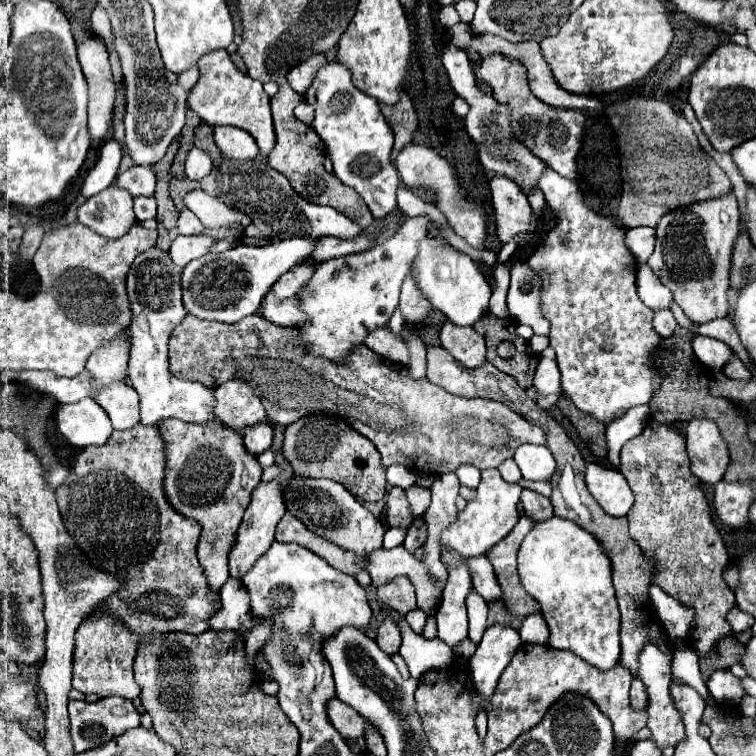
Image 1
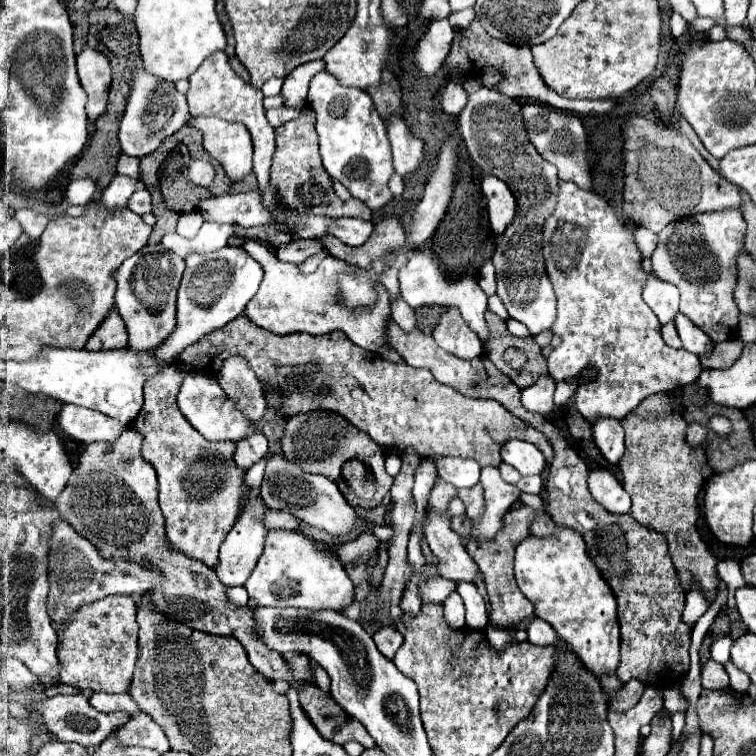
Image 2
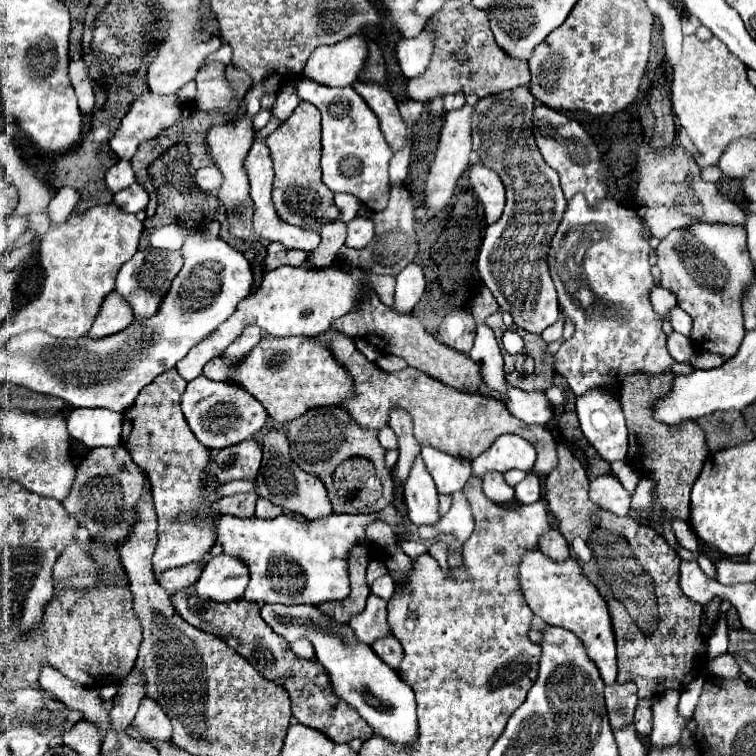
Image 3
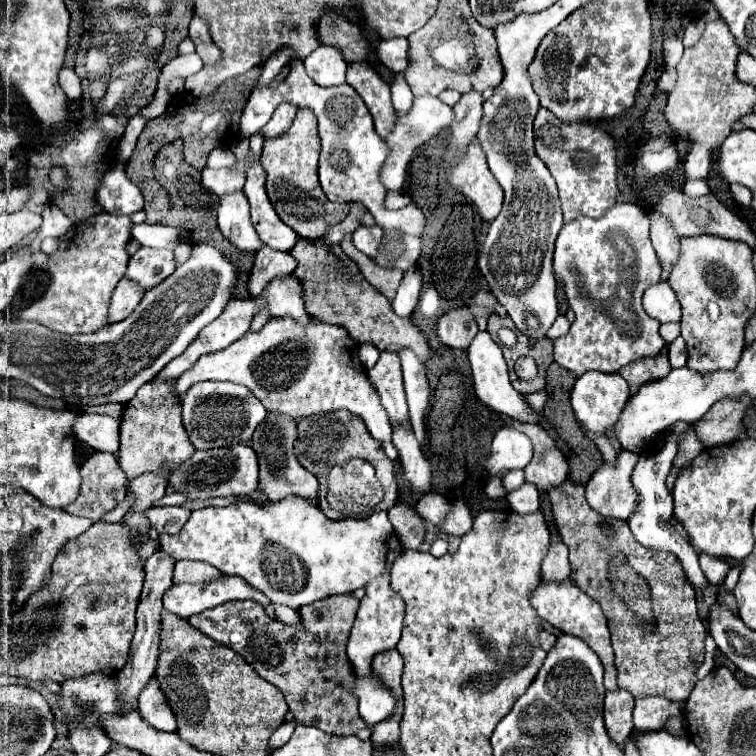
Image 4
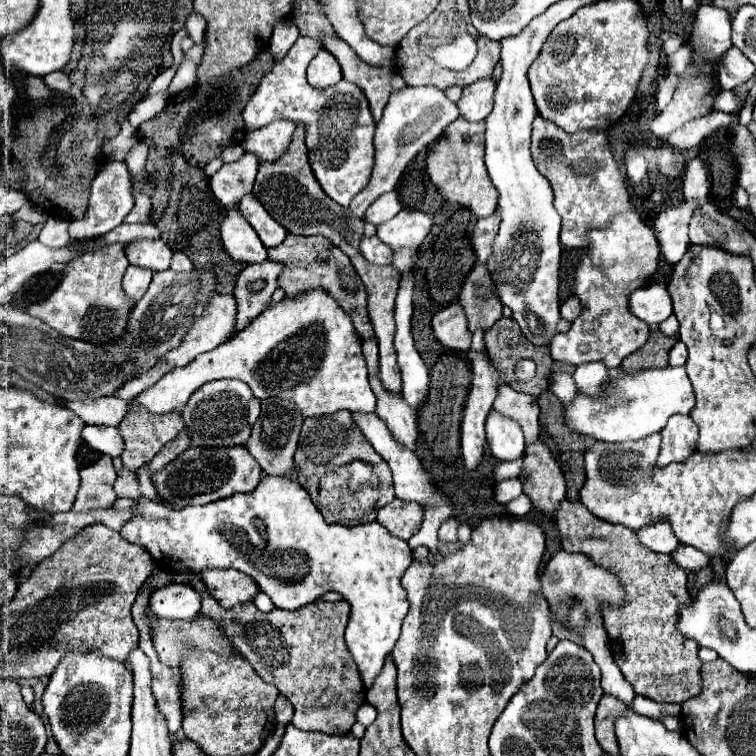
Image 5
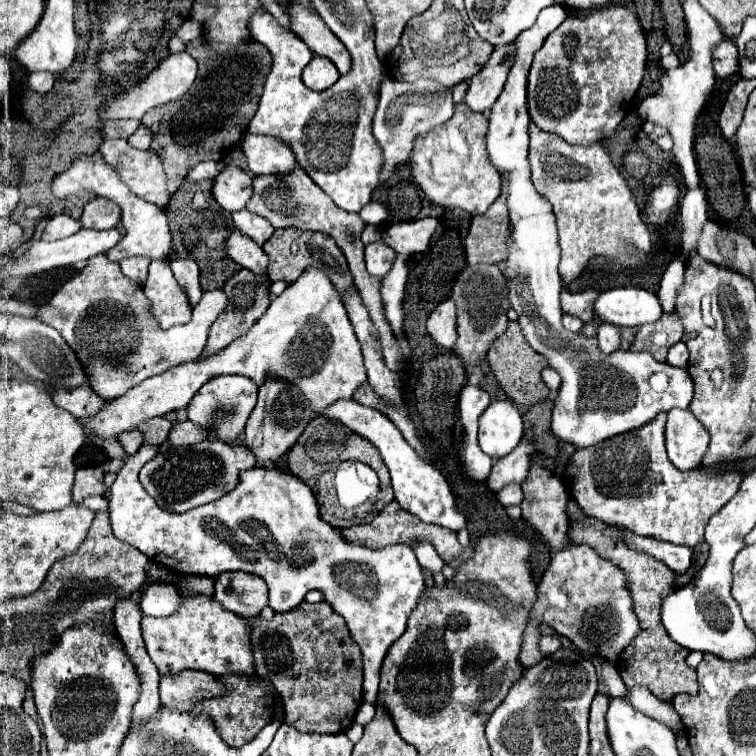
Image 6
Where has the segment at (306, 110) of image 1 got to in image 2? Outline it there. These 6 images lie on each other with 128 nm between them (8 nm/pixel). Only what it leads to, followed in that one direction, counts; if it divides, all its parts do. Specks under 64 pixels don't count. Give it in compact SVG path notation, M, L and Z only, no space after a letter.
M282 106L282 108L276 108L276 110L268 110L268 112L266 112L266 118L268 118L268 122L276 128L276 126L288 122L288 120L294 120L296 116L300 116L300 112L302 112L302 108Z

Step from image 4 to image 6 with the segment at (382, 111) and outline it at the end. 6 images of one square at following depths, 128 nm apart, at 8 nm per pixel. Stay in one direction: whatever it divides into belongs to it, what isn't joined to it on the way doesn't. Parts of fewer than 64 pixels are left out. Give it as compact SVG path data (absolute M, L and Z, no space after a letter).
M290 6L288 10L292 18L292 32L300 36L314 54L330 58L340 74L348 74L352 68L352 58L346 46L332 34L332 30L324 24L318 14L312 14L304 6Z

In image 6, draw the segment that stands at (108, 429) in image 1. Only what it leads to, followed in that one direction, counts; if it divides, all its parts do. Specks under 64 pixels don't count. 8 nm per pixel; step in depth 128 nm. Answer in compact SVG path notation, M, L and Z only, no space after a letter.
M88 436L88 438L96 446L104 448L110 458L118 458L124 462L110 488L110 524L118 540L138 548L152 562L164 568L174 568L174 566L186 568L186 570L178 570L178 574L200 574L214 578L222 572L244 570L262 576L264 582L268 584L270 606L274 612L288 612L296 608L310 590L320 590L324 594L324 600L346 620L352 640L360 646L362 666L364 666L364 686L362 686L364 702L370 704L376 702L382 660L388 648L404 634L406 620L410 612L416 608L418 598L424 590L422 568L410 546L392 544L380 550L372 550L368 546L344 540L340 528L334 528L328 522L320 520L318 504L312 490L306 484L302 484L302 480L296 480L296 476L280 472L278 468L256 466L252 470L242 472L240 484L212 504L188 510L184 514L162 510L158 504L154 504L152 496L148 496L148 492L142 488L138 480L140 468L158 454L158 448L142 446L134 456L128 456L122 444L118 442L118 438L100 438L100 436Z

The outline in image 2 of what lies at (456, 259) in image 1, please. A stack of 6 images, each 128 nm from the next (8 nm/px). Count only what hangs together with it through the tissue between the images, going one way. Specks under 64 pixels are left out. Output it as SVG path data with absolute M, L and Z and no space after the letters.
M420 252L420 258L412 258L406 266L400 268L398 280L400 280L400 294L412 308L418 308L418 306L456 306L460 310L464 322L480 336L482 344L488 342L488 328L484 322L488 296L484 294L484 290L480 288L480 284L474 276L464 274L462 278L450 278L442 270L438 258L434 258L426 252Z

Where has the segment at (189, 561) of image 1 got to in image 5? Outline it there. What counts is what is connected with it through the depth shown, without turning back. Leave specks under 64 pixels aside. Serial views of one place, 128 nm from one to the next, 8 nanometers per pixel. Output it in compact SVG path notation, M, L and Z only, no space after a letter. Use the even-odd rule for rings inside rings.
M102 456L94 464L80 470L82 484L72 506L74 512L90 512L96 508L110 508L116 502L114 480L118 478L112 458ZM191 580L188 584L202 592L202 616L208 616L216 620L218 628L232 640L234 648L242 658L246 658L252 668L258 672L258 676L274 684L280 694L284 694L292 706L294 706L294 718L292 724L300 730L318 730L324 734L348 734L350 728L356 724L356 710L360 704L366 702L366 688L362 684L362 678L358 676L358 668L346 648L344 642L344 630L350 620L350 604L346 600L342 602L324 602L316 600L312 604L306 604L298 610L278 610L264 614L260 612L254 602L238 604L234 608L222 608L208 592L200 580Z

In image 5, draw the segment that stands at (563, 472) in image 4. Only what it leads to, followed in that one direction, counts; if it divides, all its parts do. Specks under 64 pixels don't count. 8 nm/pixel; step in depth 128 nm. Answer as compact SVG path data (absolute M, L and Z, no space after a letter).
M540 438L528 446L522 476L518 478L524 484L524 494L530 496L534 508L550 516L566 496L566 480L560 464Z

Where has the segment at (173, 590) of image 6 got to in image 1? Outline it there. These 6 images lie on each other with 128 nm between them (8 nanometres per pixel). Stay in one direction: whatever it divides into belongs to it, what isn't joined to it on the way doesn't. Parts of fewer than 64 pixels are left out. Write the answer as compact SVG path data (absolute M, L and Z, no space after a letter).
M284 456L278 460L278 466L282 468L282 474L278 478L274 478L272 482L260 482L256 486L256 490L252 492L252 502L246 508L244 520L242 520L242 524L238 528L238 534L236 534L236 546L232 548L232 554L230 554L230 576L232 578L242 578L248 572L248 568L252 568L254 562L274 542L276 524L280 522L280 518L286 512L284 510L284 488L288 486L288 480L292 480L292 476L294 476L294 470L292 470L292 466L288 464L288 460Z

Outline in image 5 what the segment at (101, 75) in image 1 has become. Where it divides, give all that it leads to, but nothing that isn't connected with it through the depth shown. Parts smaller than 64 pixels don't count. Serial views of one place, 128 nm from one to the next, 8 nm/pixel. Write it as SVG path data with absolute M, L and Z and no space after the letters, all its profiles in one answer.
M52 72L52 74L44 76L44 82L46 82L48 88L58 90L58 92L68 92L70 86L72 86L68 74L64 74L64 72Z

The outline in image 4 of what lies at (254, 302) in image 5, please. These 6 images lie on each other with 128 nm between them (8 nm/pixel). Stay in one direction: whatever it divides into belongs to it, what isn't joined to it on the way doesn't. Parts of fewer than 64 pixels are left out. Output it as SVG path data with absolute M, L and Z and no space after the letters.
M262 246L256 252L256 260L254 260L254 268L250 272L250 280L248 280L248 292L252 298L260 296L262 290L266 288L266 284L282 274L292 274L296 270L296 260L290 252L280 252L268 246Z

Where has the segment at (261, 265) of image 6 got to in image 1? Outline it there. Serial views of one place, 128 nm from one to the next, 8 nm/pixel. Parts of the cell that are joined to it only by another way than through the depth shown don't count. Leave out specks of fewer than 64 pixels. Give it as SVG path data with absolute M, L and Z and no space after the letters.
M216 126L214 140L216 140L216 146L220 148L222 156L232 158L232 160L252 160L258 154L256 140L242 128Z

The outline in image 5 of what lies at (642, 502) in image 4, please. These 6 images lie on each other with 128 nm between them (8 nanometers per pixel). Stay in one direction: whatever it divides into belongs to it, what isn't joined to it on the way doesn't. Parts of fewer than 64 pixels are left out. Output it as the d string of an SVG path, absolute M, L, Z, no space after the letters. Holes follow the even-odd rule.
M672 416L666 424L662 434L662 450L656 460L660 468L668 466L670 462L682 462L696 450L698 428L690 416ZM658 520L658 524L648 524L636 532L638 540L652 552L672 554L680 542L672 532L668 520Z

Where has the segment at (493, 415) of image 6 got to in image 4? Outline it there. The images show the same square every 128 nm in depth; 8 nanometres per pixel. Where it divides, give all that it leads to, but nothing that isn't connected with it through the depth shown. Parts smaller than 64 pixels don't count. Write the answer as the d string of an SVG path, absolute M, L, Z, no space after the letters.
M502 426L492 440L490 454L482 468L488 474L502 474L514 468L524 468L532 460L532 442L528 440L526 434Z

